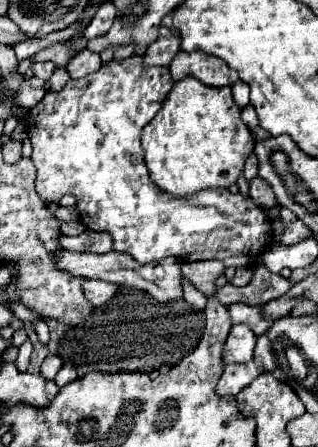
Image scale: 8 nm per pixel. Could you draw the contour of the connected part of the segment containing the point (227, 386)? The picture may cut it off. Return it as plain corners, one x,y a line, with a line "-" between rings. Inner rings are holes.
253,360
249,364
241,364
241,366
225,366
225,372
217,382
217,394
219,396
237,394
241,388
251,384
261,372
263,372
263,368
257,366
257,362
253,362

